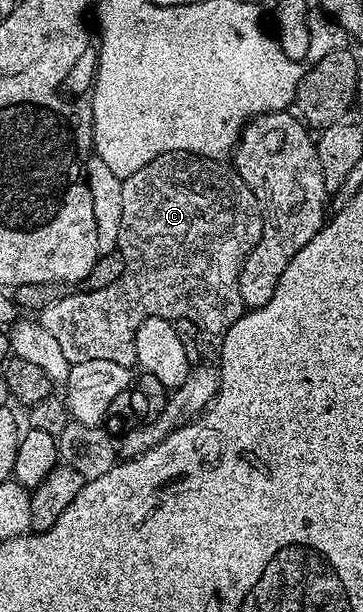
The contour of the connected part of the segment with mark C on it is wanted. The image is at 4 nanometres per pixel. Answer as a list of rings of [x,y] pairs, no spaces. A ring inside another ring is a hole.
[[[161,154],[156,156],[140,172],[132,172],[132,176],[122,179],[122,191],[124,192],[124,212],[120,212],[120,236],[118,241],[122,244],[122,250],[125,250],[127,271],[124,284],[117,284],[105,290],[105,293],[90,294],[90,297],[70,298],[69,301],[60,302],[56,298],[48,301],[46,307],[42,310],[40,321],[42,327],[48,332],[52,332],[53,338],[60,343],[60,349],[64,351],[64,356],[68,356],[71,364],[86,360],[112,360],[113,363],[133,367],[138,361],[136,356],[136,332],[140,324],[149,318],[168,318],[177,320],[187,318],[192,320],[199,328],[199,331],[215,336],[225,334],[232,324],[244,313],[240,288],[238,287],[238,277],[242,271],[244,260],[256,248],[256,244],[262,235],[262,209],[248,184],[238,175],[238,171],[231,168],[225,161],[216,158],[201,158],[198,154]]]

